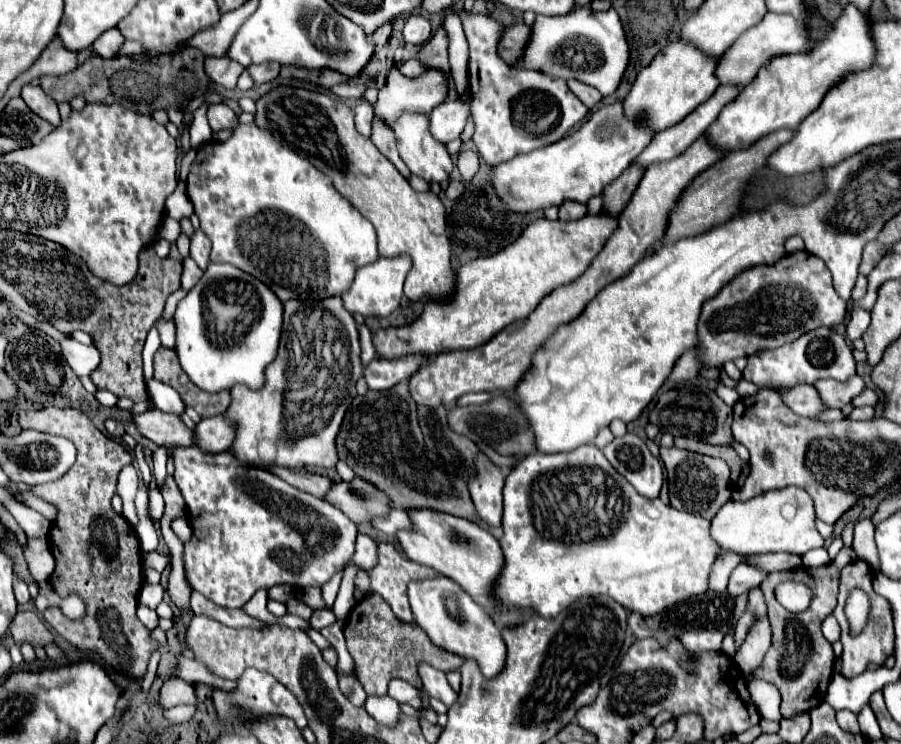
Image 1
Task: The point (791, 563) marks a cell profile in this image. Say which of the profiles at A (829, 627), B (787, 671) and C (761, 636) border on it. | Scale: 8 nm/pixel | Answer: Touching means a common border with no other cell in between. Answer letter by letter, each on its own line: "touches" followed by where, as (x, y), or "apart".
A: apart
B: touches (784, 570)
C: apart

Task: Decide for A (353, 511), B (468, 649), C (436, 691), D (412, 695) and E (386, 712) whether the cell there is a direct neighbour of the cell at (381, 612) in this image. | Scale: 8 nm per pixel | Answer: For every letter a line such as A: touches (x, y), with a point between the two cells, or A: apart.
A: apart
B: touches (435, 643)
C: touches (431, 666)
D: touches (401, 679)
E: touches (377, 695)

